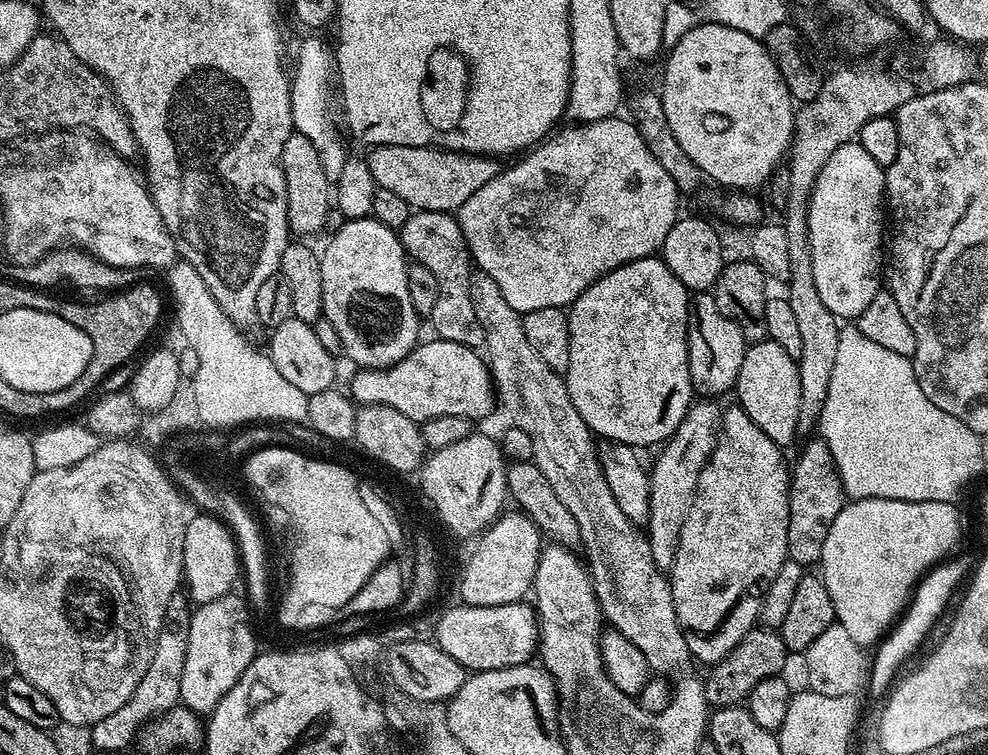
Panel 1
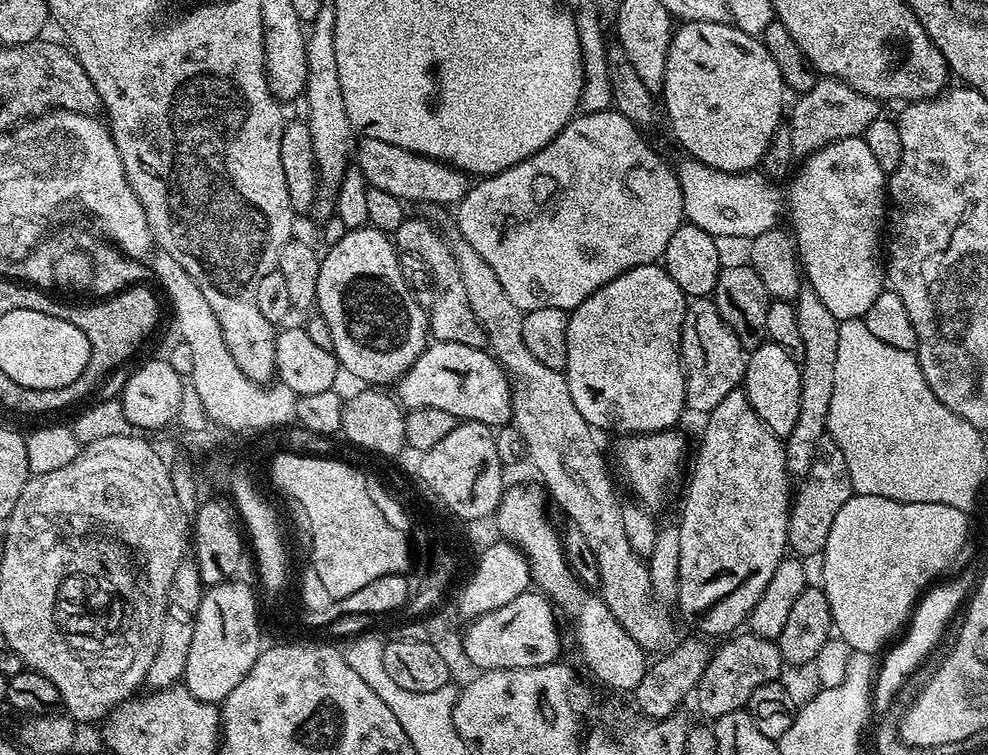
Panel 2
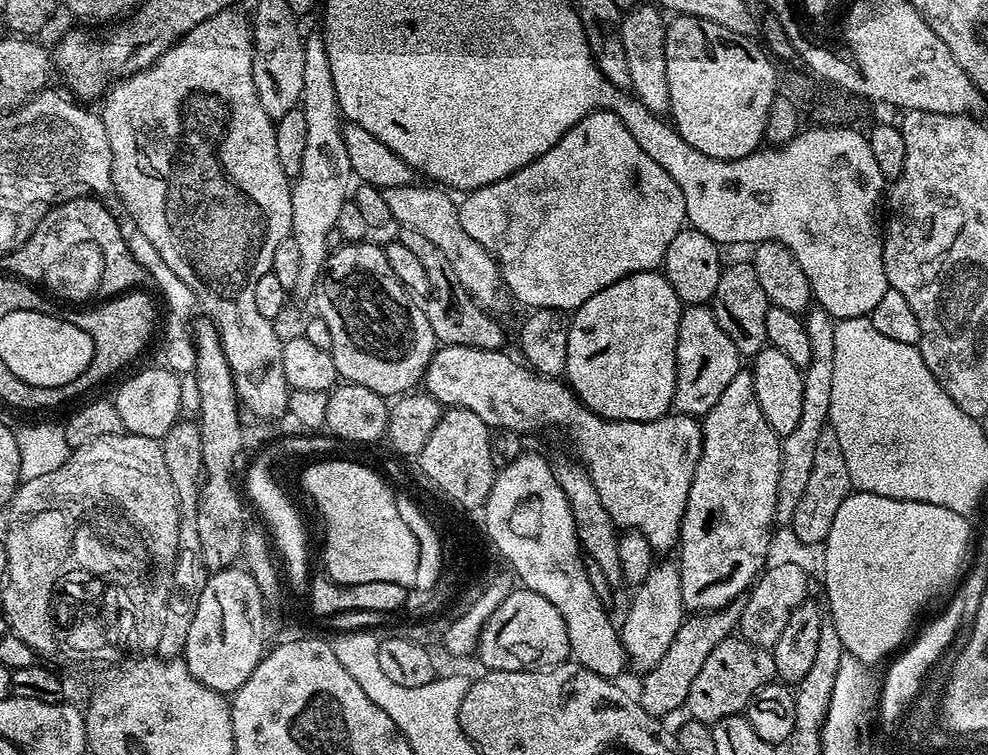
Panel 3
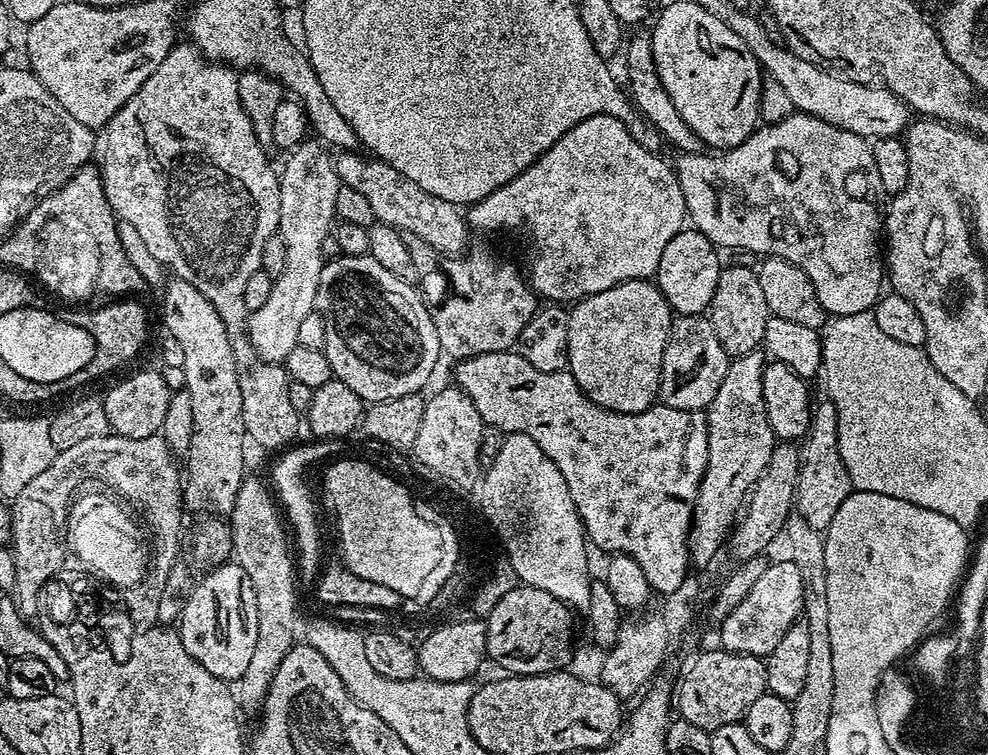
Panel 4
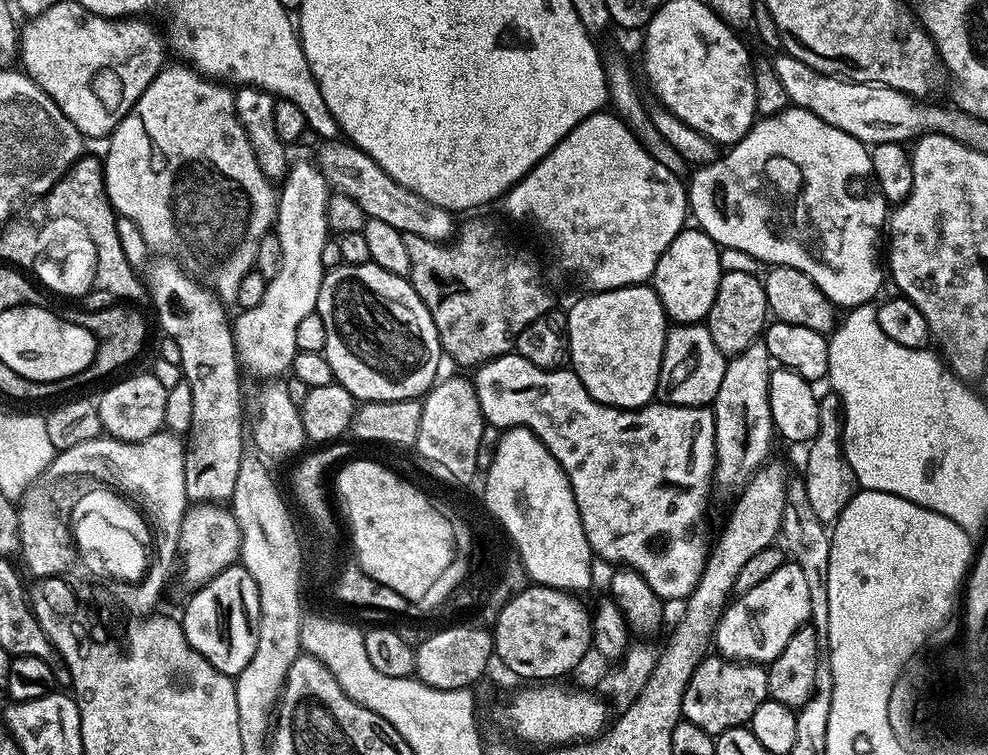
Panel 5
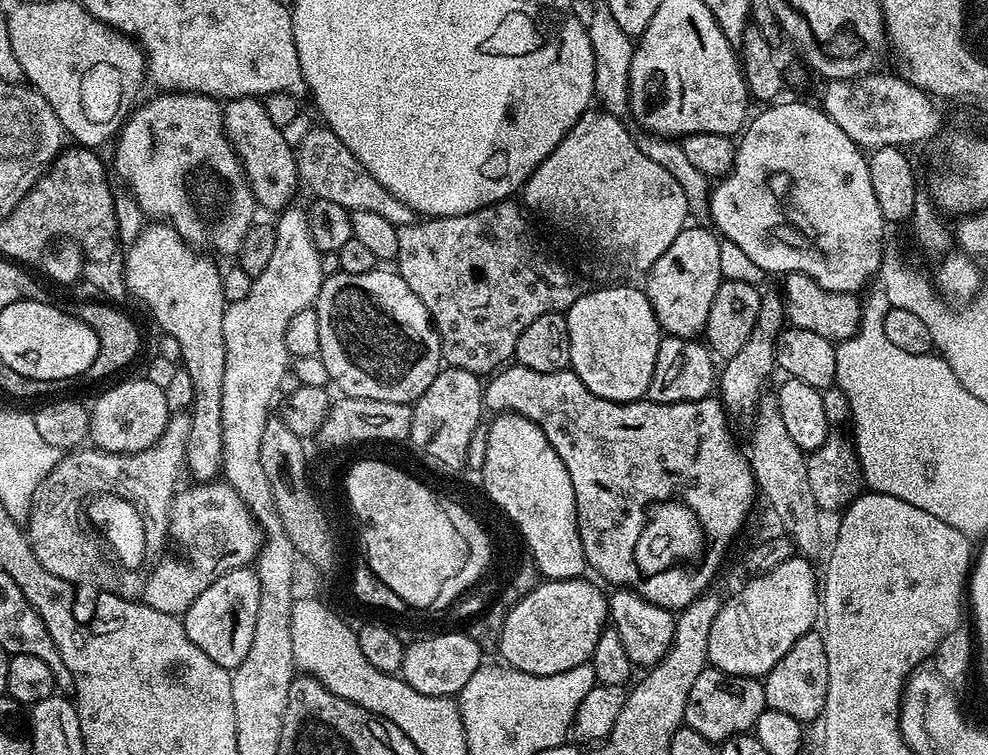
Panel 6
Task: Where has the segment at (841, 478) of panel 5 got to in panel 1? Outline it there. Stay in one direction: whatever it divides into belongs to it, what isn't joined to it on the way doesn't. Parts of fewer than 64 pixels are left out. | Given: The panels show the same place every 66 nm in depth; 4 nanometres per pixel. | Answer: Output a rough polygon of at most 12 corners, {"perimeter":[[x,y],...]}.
{"perimeter":[[830,446],[790,468],[788,559],[819,565],[846,497]]}

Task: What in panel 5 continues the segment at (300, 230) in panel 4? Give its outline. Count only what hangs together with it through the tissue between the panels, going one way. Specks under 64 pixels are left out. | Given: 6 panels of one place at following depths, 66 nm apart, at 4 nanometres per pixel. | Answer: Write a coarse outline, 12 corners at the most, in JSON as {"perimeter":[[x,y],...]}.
{"perimeter":[[315,163],[278,188],[282,258],[232,324],[236,359],[280,378],[315,312],[330,189]]}

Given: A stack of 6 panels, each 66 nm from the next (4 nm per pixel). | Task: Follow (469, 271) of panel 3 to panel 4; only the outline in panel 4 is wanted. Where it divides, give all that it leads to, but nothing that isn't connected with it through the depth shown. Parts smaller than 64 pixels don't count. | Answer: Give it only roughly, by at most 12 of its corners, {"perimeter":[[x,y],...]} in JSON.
{"perimeter":[[352,150],[334,160],[343,187],[379,223],[447,256],[469,247],[457,205]]}

